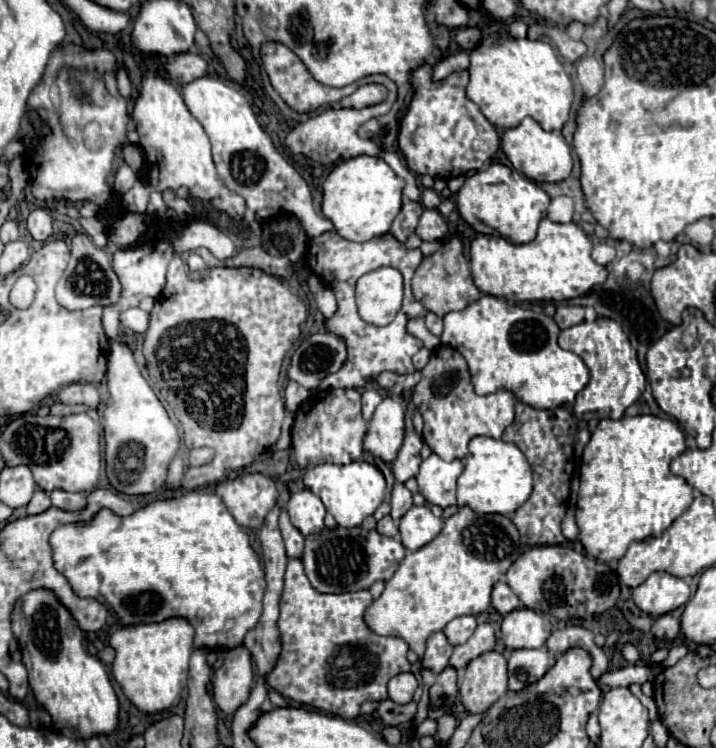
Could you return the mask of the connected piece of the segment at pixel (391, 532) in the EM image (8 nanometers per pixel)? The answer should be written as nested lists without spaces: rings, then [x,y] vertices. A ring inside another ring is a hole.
[[[384,516],[380,522],[378,522],[378,528],[376,528],[380,534],[384,536],[392,536],[392,538],[398,538],[398,524],[392,520],[392,516]]]

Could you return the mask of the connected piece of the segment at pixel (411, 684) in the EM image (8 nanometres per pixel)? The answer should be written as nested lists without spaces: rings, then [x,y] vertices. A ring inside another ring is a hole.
[[[412,672],[392,676],[388,682],[388,698],[396,704],[408,704],[416,688],[418,688],[418,680]]]

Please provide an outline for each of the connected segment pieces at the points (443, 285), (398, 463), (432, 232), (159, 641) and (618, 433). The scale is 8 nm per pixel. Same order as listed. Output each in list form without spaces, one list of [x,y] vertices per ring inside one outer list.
[[[452,238],[432,256],[426,256],[422,260],[412,278],[412,294],[426,310],[434,312],[440,318],[452,310],[464,310],[468,304],[480,298],[480,290],[472,280],[470,264],[462,254],[462,242],[458,238]]]
[[[408,432],[396,460],[392,462],[392,472],[398,482],[406,482],[418,474],[418,468],[422,462],[420,448],[422,448],[422,440],[418,438],[418,434]]]
[[[424,210],[424,214],[420,216],[420,222],[418,222],[418,228],[416,228],[416,234],[422,238],[422,240],[428,240],[428,242],[438,242],[446,236],[448,232],[448,224],[446,220],[442,218],[442,214],[438,210]]]
[[[170,618],[164,622],[124,626],[110,636],[116,650],[112,674],[122,686],[126,698],[142,712],[166,710],[174,704],[188,680],[188,660],[194,650],[194,628],[186,618]]]
[[[652,414],[624,416],[620,420],[600,420],[584,448],[580,464],[580,492],[576,524],[580,528],[580,542],[588,556],[610,562],[620,560],[626,554],[630,542],[644,540],[648,536],[660,536],[694,500],[694,492],[686,480],[670,472],[672,458],[686,450],[684,432],[676,420],[660,418]]]

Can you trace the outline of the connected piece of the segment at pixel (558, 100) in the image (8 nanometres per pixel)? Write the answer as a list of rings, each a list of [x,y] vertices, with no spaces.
[[[484,38],[470,52],[468,72],[470,82],[466,86],[466,96],[476,102],[482,114],[498,128],[516,128],[530,116],[544,130],[560,132],[568,120],[574,100],[572,82],[548,42],[528,38]]]

